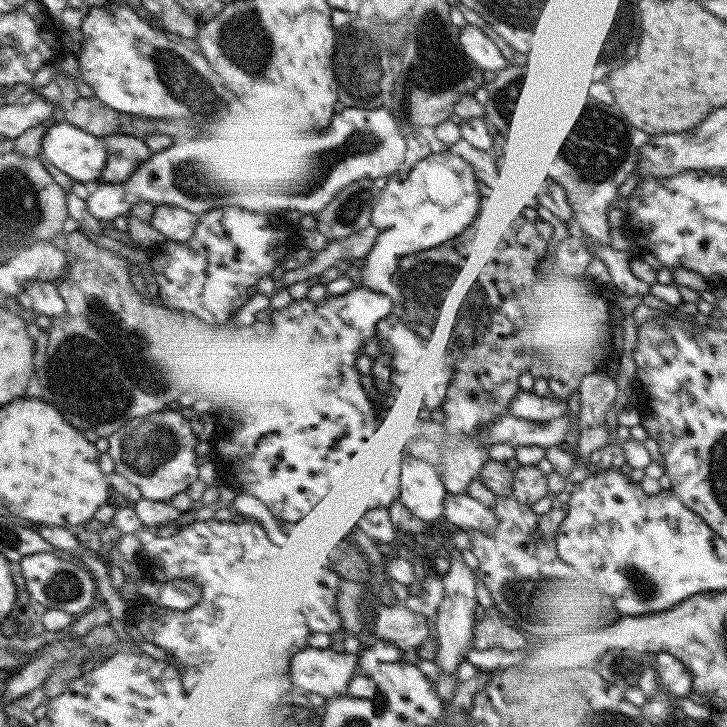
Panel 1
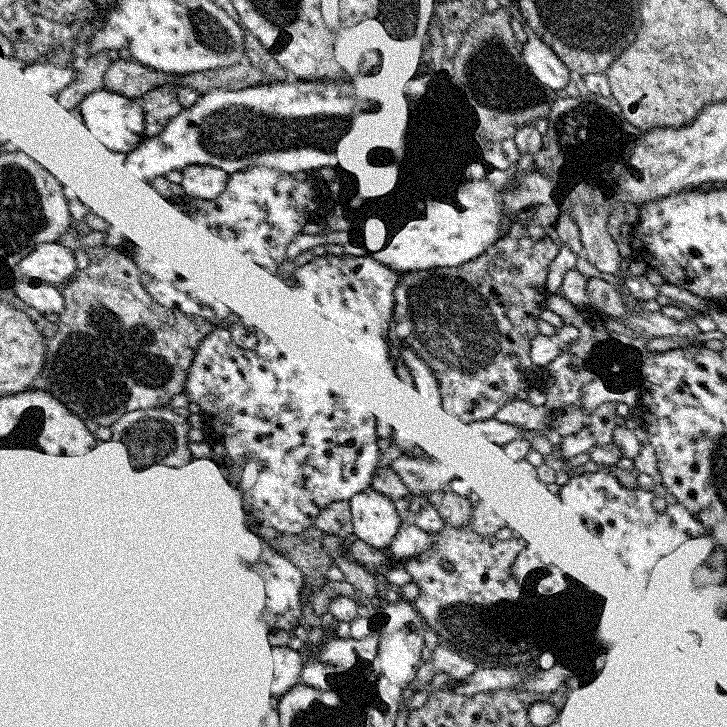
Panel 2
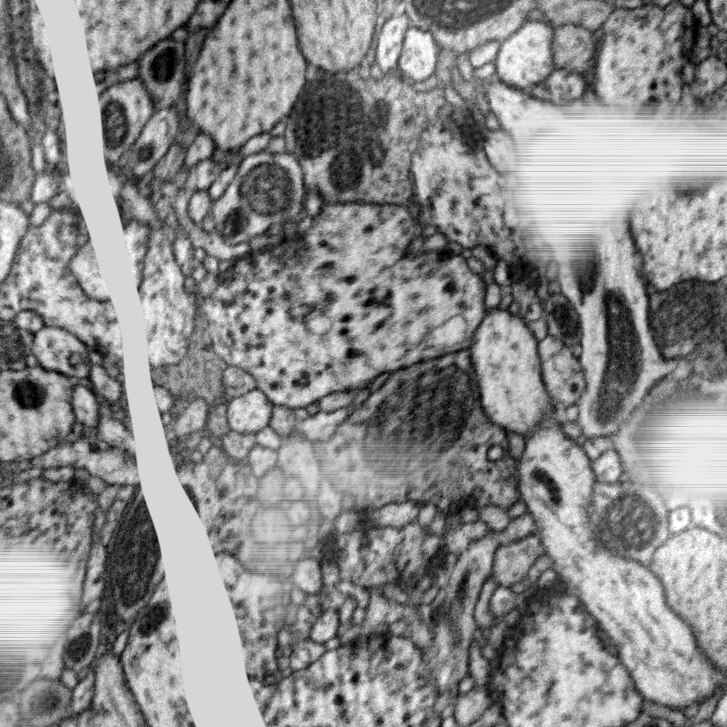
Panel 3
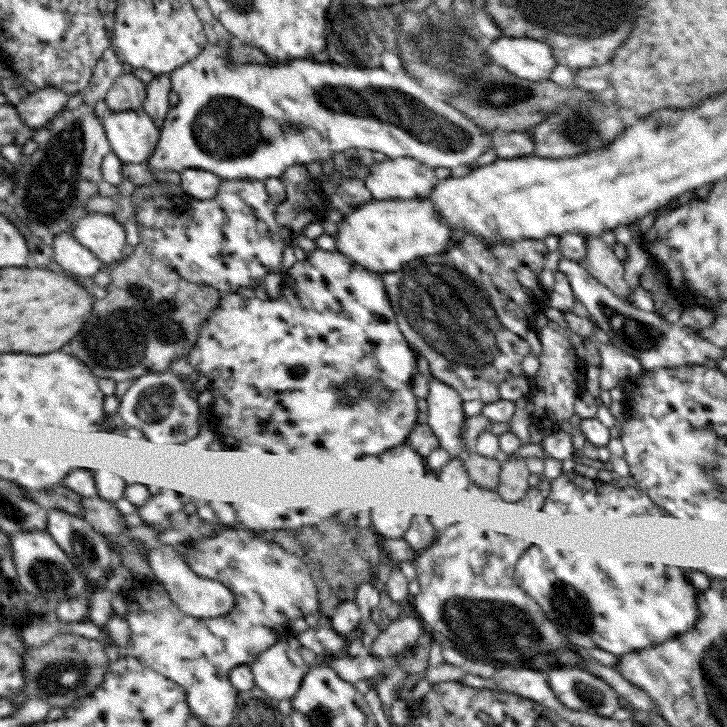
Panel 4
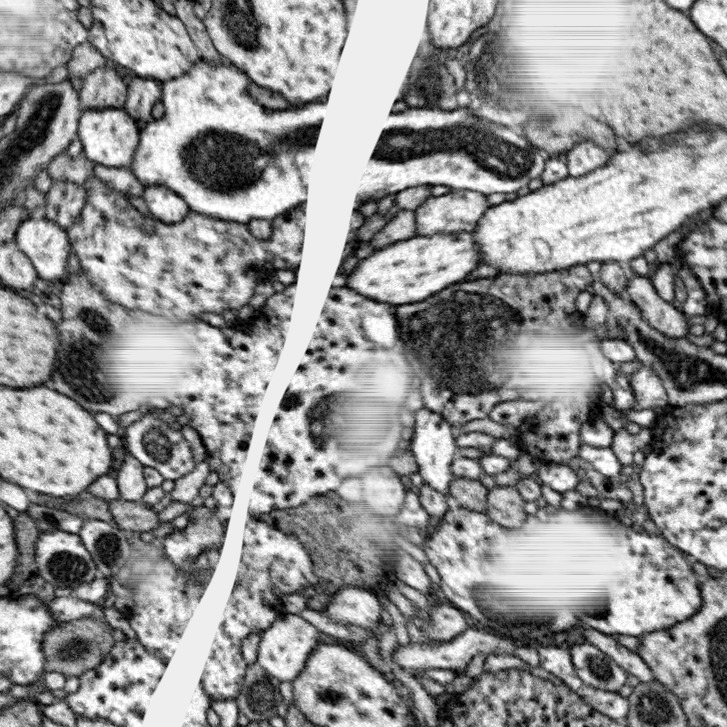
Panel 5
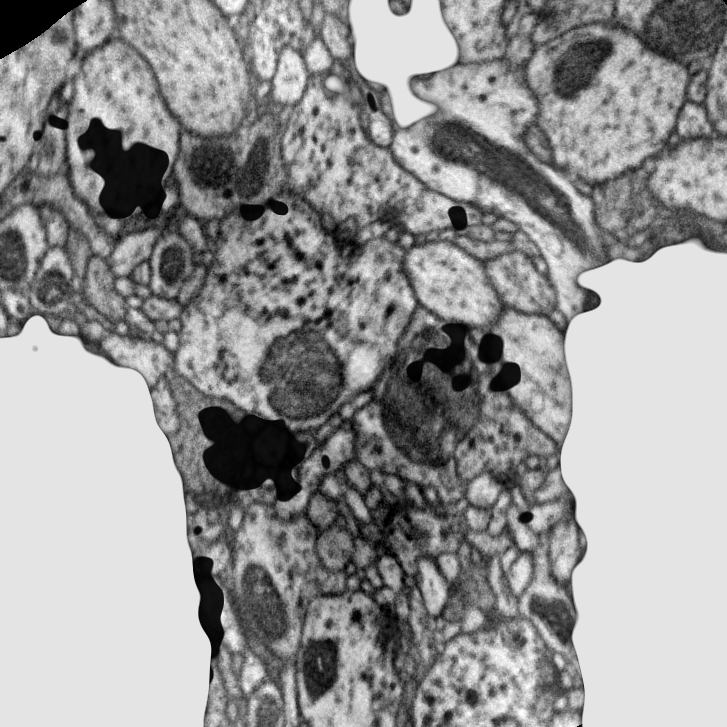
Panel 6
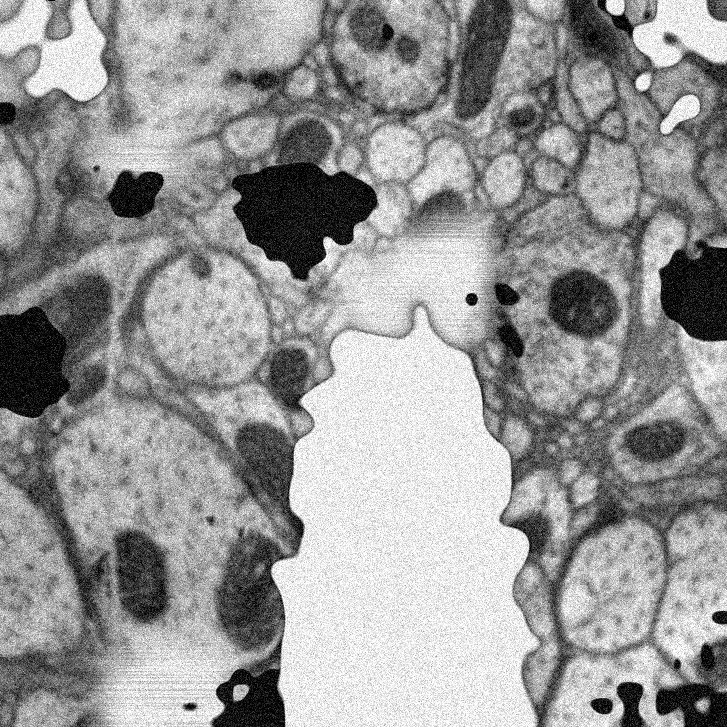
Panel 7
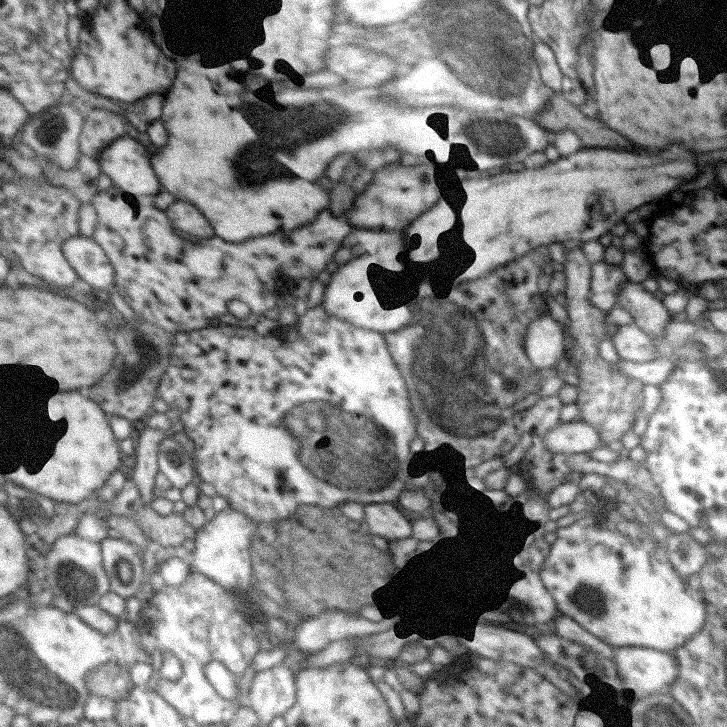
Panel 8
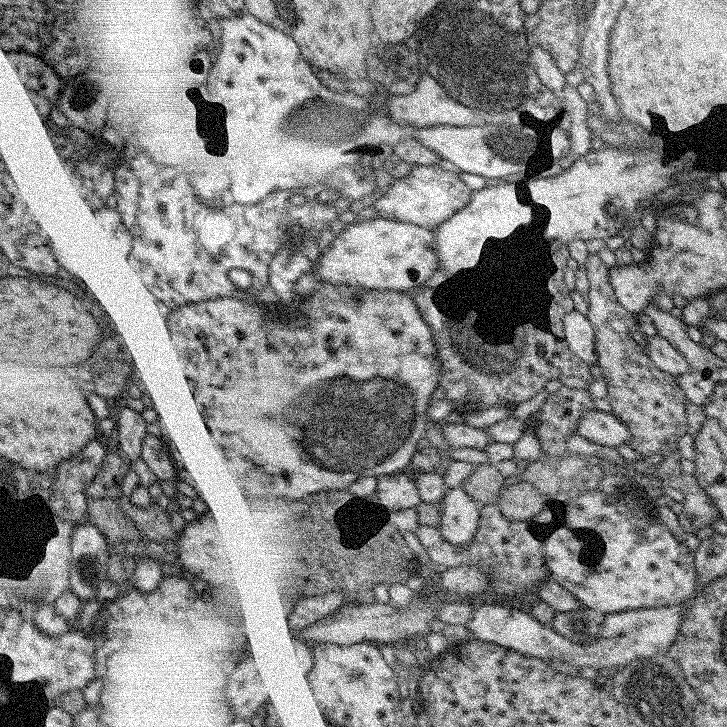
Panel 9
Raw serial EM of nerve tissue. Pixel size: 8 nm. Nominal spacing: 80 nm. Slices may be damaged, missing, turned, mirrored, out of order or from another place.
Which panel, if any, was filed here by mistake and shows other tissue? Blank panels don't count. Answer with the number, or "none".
7

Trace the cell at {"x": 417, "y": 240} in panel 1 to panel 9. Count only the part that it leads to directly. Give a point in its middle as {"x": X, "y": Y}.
{"x": 391, "y": 255}

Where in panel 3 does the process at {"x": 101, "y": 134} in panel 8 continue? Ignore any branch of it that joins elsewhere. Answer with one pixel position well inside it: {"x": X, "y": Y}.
{"x": 572, "y": 49}

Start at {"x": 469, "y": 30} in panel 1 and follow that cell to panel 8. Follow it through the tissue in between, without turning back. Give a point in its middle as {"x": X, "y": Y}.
{"x": 545, "y": 58}

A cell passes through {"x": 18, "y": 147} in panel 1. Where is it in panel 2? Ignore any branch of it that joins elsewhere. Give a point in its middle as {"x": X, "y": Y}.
{"x": 90, "y": 79}

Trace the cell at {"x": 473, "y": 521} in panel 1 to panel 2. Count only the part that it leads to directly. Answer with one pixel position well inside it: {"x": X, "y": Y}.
{"x": 410, "y": 542}

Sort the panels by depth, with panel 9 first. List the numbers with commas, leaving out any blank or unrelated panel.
9, 8, 6, 5, 4, 3, 2, 1

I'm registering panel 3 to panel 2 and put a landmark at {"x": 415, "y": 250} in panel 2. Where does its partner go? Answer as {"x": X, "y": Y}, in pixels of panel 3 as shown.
{"x": 495, "y": 365}

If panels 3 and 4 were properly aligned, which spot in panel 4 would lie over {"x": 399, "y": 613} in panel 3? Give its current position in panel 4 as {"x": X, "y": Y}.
{"x": 610, "y": 370}

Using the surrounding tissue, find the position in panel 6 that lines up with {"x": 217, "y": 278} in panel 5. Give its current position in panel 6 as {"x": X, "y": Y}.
{"x": 363, "y": 198}

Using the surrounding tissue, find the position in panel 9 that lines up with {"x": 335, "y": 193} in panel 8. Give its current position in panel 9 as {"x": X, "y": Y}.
{"x": 376, "y": 184}

